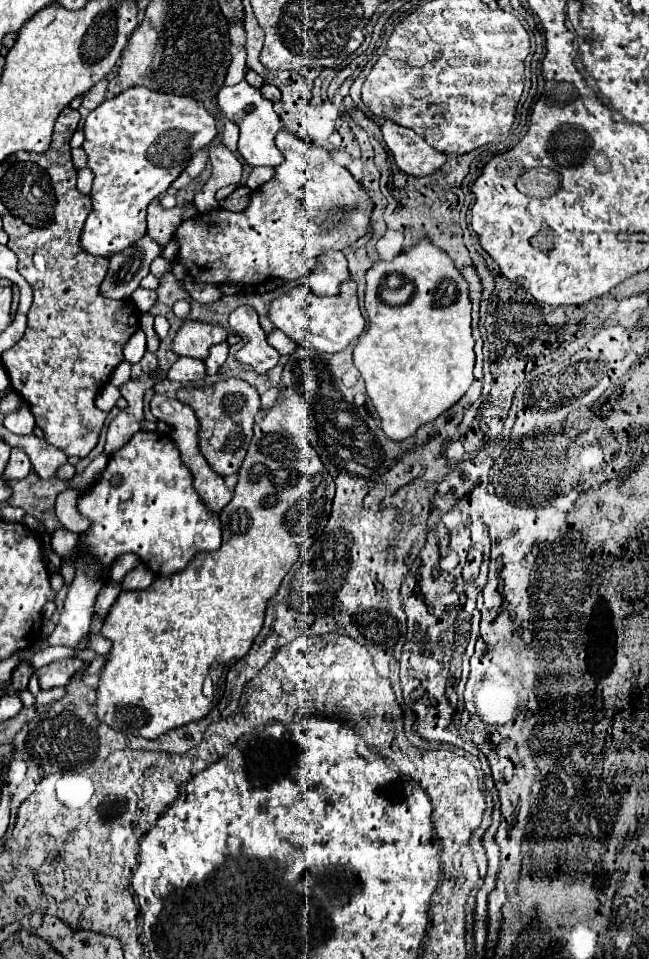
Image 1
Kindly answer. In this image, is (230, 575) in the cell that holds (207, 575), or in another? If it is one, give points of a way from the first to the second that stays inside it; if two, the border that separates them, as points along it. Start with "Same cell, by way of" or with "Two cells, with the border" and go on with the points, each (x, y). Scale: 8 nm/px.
Same cell, by way of (208, 581)

